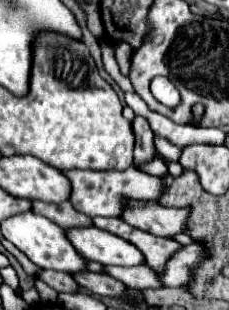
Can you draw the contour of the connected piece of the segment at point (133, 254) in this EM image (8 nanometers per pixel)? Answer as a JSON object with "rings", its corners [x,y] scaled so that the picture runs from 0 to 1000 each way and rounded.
{"rings":[[[310,735],[301,774],[345,819],[450,858],[633,858],[633,826],[598,794],[432,735]]]}

